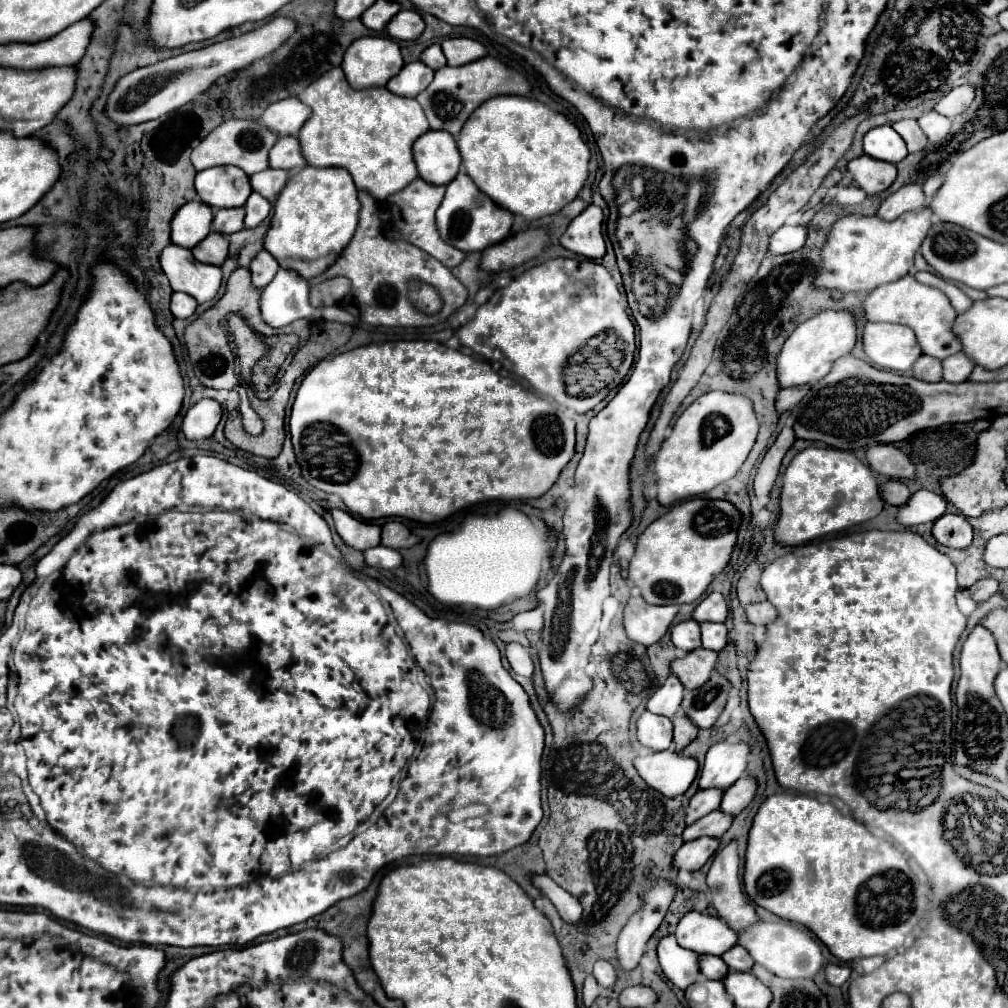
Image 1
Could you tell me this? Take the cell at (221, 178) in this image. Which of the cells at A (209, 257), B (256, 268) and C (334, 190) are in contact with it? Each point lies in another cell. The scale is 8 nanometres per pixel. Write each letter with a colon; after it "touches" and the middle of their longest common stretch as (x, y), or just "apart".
A: apart
B: apart
C: apart

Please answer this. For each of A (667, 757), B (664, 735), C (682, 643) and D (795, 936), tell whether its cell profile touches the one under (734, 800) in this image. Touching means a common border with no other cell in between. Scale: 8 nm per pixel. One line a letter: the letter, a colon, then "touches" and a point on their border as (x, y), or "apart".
A: apart
B: apart
C: apart
D: apart

